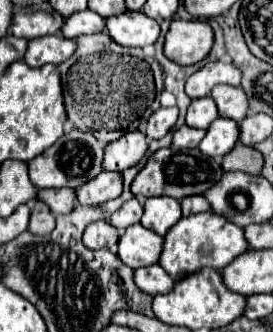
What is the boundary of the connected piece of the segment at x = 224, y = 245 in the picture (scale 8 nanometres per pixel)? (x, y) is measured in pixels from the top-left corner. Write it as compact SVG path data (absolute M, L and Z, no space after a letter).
M202 212L202 214L192 214L188 218L180 218L170 228L170 232L164 236L164 250L158 264L168 272L170 278L180 280L182 276L196 274L204 266L222 270L246 250L248 250L248 242L240 226L232 224L230 220L214 212Z

